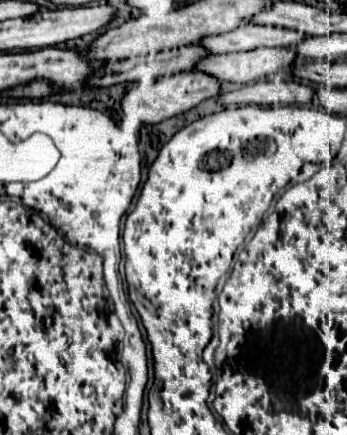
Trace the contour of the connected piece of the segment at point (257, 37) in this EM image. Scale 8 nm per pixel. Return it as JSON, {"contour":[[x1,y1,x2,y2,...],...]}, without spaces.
{"contour":[[245,25,245,27,237,27,229,33,203,37,197,45,201,45,207,53,215,55,215,53,251,51,257,47,289,47,289,45,293,47,301,39,305,39,305,35,291,31,291,29]]}

